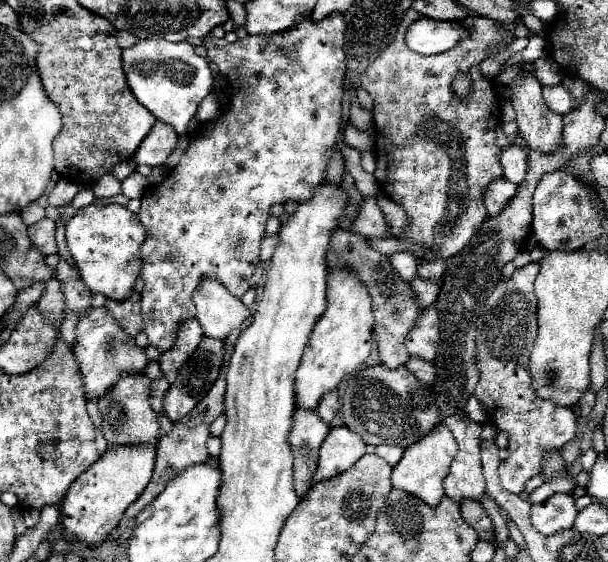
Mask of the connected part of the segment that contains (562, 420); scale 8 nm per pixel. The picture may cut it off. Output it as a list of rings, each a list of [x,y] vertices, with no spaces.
[[[529,262],[517,268],[515,274],[497,284],[497,290],[487,298],[481,324],[477,324],[477,368],[481,372],[477,384],[477,400],[483,404],[485,412],[491,414],[495,428],[509,434],[509,456],[499,464],[501,484],[513,492],[521,494],[523,484],[539,474],[541,458],[547,450],[563,448],[577,432],[575,416],[571,408],[557,406],[553,402],[535,396],[529,374],[529,356],[537,336],[537,302],[533,296],[533,280],[539,272],[537,262]]]

